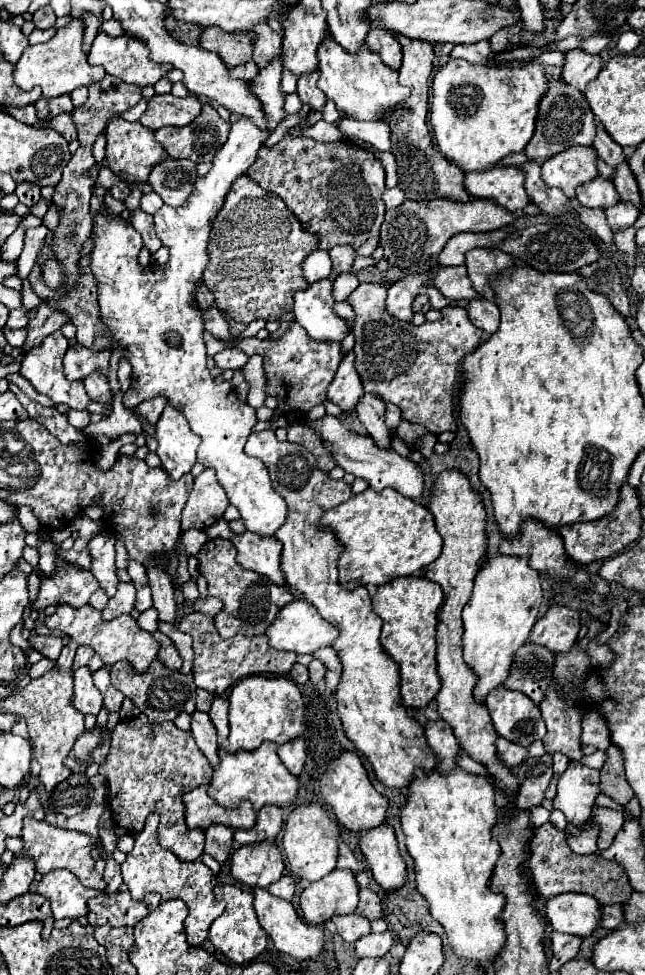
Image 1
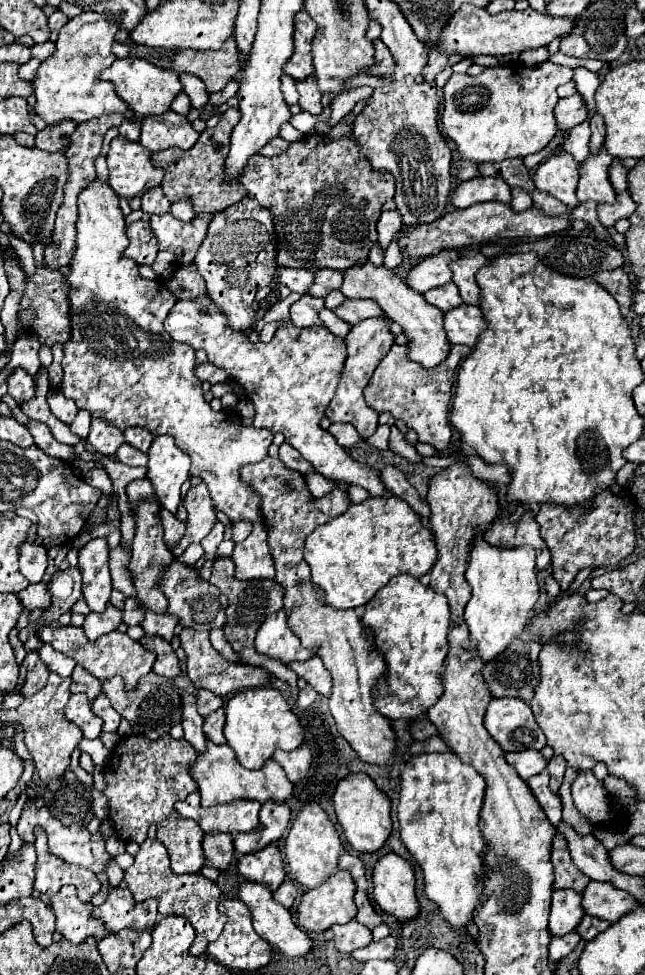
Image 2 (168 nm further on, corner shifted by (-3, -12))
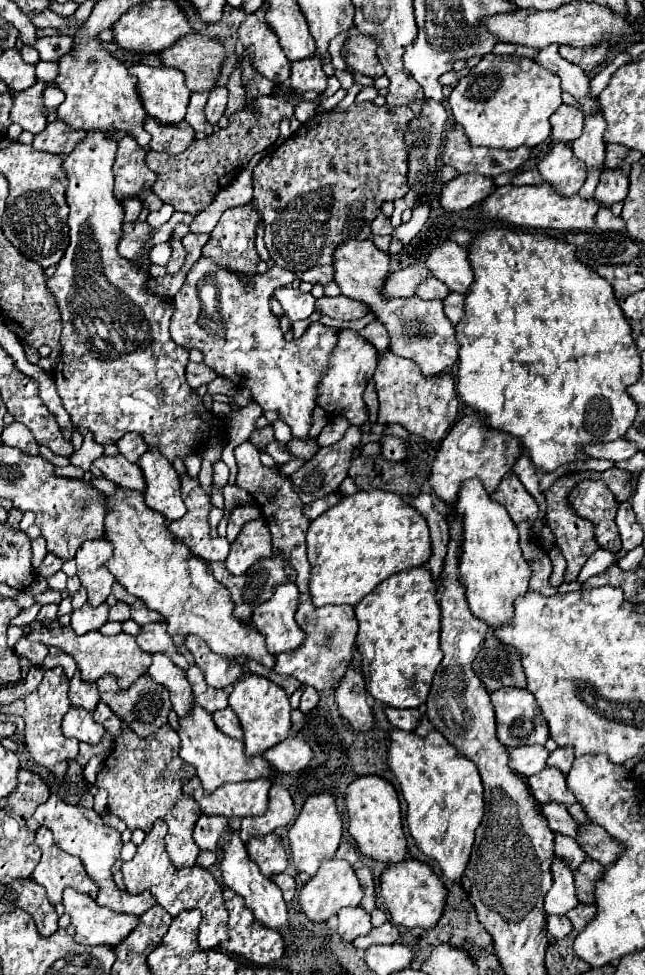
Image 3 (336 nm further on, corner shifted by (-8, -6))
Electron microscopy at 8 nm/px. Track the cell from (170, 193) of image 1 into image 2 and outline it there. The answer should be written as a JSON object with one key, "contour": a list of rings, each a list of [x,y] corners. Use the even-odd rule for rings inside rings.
{"contour":[[[162,187],[150,189],[142,195],[142,211],[154,213],[154,215],[164,215],[170,211],[170,201],[166,201],[166,195],[162,193]]]}

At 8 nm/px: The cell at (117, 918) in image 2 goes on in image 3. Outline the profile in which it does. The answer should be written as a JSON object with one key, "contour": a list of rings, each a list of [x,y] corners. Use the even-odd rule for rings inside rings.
{"contour":[[[51,795],[43,805],[37,807],[37,811],[33,813],[33,817],[27,821],[31,831],[37,831],[39,827],[47,827],[53,833],[55,845],[61,847],[63,851],[67,851],[69,855],[75,855],[81,859],[87,875],[97,883],[99,887],[99,895],[97,895],[97,903],[101,907],[109,907],[115,913],[133,913],[133,915],[143,915],[147,909],[151,909],[157,901],[153,895],[149,895],[147,891],[143,895],[129,895],[127,891],[117,889],[117,885],[113,883],[113,875],[111,875],[111,865],[119,859],[119,851],[123,847],[121,843],[121,833],[117,833],[115,829],[107,827],[101,819],[99,813],[95,813],[93,809],[81,809],[75,805],[67,805],[63,799],[59,799],[57,795]]]}

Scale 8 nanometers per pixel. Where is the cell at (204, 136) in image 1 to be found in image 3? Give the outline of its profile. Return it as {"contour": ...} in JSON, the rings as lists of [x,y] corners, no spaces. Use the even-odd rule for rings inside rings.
{"contour":[[[265,95],[265,97],[257,97],[257,101],[251,107],[233,113],[229,117],[231,121],[229,127],[215,131],[203,141],[193,141],[191,147],[187,147],[179,155],[147,151],[145,163],[157,175],[153,193],[163,203],[173,205],[175,211],[183,211],[191,215],[201,213],[205,207],[209,207],[213,197],[221,189],[225,189],[247,167],[247,163],[257,153],[263,153],[269,145],[275,143],[275,139],[279,137],[279,123],[281,119],[287,117],[293,117],[293,107],[289,107],[281,99],[273,99],[271,95]]]}

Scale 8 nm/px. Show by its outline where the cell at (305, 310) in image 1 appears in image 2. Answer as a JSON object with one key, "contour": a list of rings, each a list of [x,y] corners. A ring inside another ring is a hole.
{"contour":[[[302,295],[296,303],[290,305],[290,317],[296,327],[314,327],[322,325],[318,313],[324,309],[324,299],[322,297],[310,297]]]}

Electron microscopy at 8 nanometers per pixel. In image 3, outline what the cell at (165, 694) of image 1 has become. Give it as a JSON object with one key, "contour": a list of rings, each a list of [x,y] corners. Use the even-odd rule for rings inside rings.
{"contour":[[[105,675],[95,681],[101,701],[109,705],[109,709],[127,725],[131,727],[139,737],[147,737],[155,733],[161,725],[167,723],[167,713],[171,711],[171,701],[169,701],[169,691],[163,685],[157,685],[149,675],[141,675],[129,689],[119,689],[115,677]]]}

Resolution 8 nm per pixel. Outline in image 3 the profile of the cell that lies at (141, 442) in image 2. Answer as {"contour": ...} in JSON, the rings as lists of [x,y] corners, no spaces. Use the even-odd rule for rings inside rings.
{"contour":[[[123,435],[115,445],[129,463],[137,463],[139,457],[147,451],[147,445],[139,435]]]}

